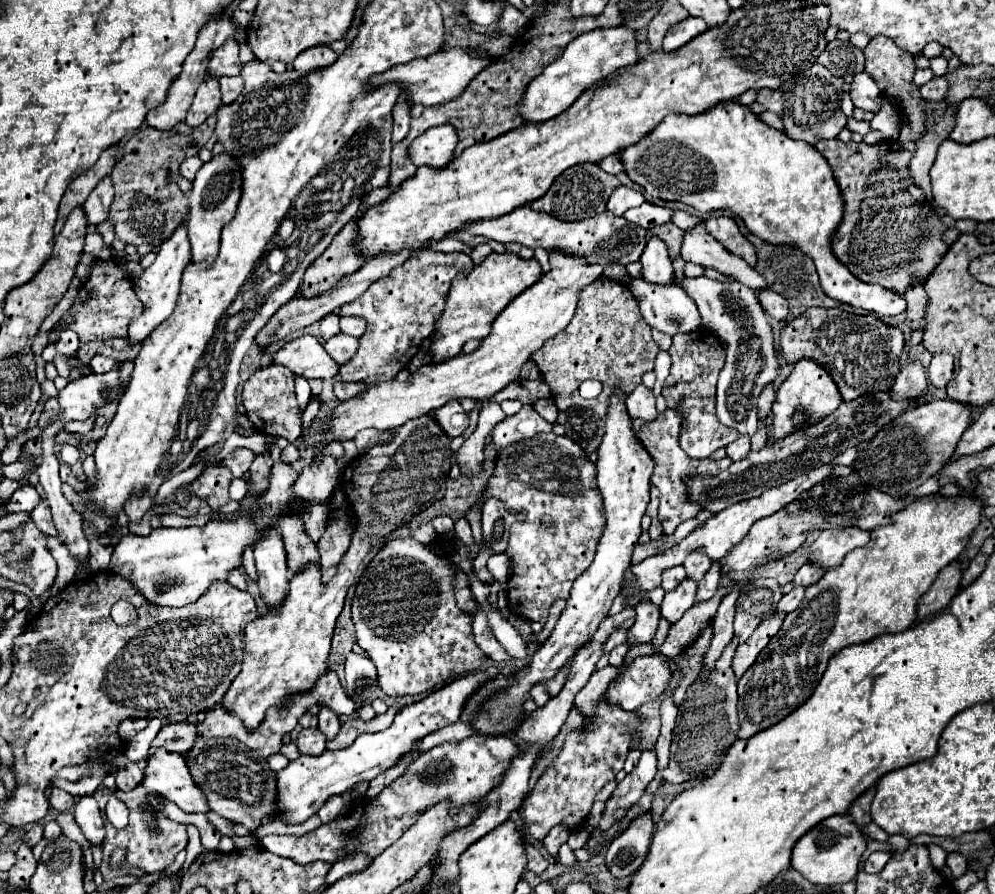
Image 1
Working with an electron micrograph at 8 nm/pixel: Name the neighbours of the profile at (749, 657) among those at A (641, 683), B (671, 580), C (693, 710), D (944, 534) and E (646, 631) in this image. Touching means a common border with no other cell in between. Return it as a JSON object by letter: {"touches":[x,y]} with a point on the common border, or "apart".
{"A":"apart","B":"apart","C":{"touches":[732,661]},"D":{"touches":[763,648]},"E":"apart"}

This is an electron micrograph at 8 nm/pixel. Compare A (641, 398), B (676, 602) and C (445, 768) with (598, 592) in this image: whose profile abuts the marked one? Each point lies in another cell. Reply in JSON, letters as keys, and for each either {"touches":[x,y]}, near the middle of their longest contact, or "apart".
{"A":{"touches":[626,408]},"B":"apart","C":{"touches":[491,734]}}

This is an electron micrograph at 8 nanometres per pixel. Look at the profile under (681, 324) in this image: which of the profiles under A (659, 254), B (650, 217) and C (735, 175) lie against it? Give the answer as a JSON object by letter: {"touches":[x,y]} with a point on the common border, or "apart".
{"A":{"touches":[655,282]},"B":"apart","C":"apart"}

